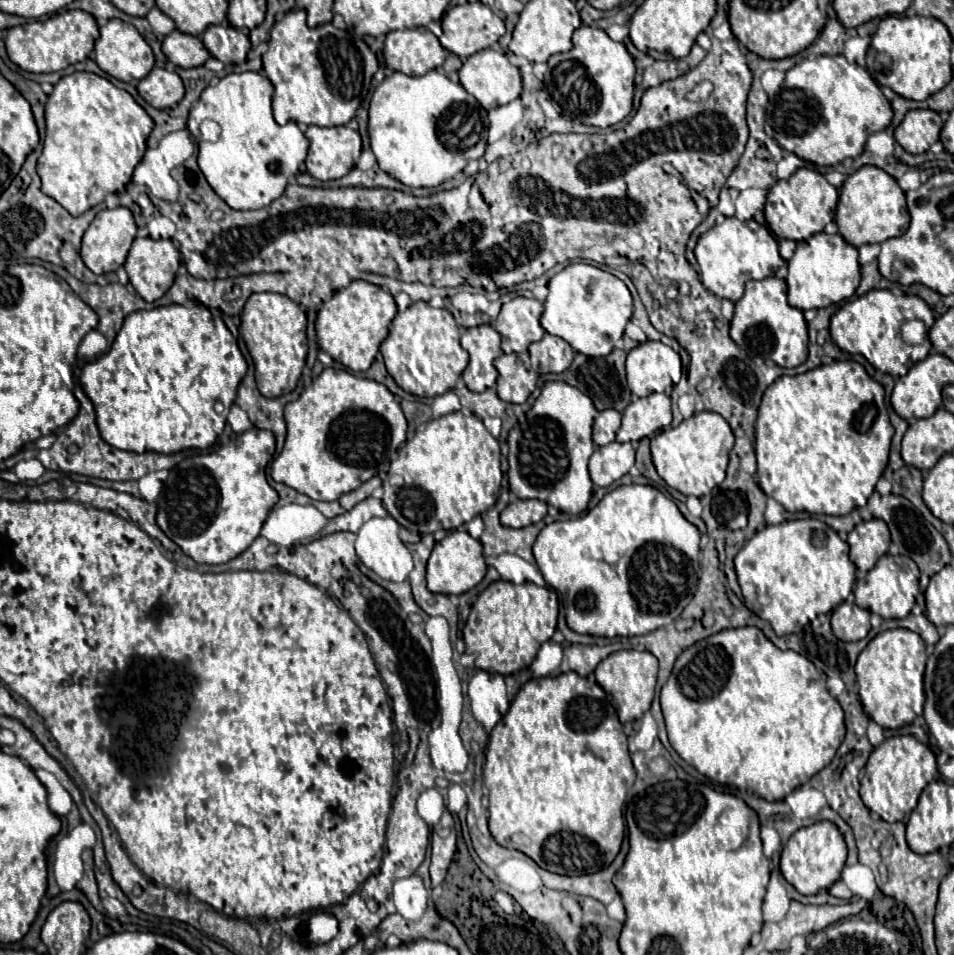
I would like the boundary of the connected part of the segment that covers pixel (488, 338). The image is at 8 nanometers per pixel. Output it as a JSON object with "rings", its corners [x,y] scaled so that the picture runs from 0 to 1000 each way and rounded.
{"rings":[[[513,339],[490,343],[483,350],[483,362],[492,369],[492,381],[484,392],[488,404],[499,412],[515,406],[521,398],[517,379],[527,371],[523,348]]]}

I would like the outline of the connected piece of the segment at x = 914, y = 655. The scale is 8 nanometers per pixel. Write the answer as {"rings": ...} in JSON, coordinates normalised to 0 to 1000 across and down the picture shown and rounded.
{"rings":[[[938,658],[921,662],[900,685],[896,695],[898,716],[900,716],[900,729],[905,735],[905,741],[913,754],[917,754],[926,762],[944,762],[949,758],[955,758],[959,752],[959,746],[955,741],[955,718],[953,718],[953,706],[955,710],[961,710],[970,704],[972,683],[970,672],[963,664]]]}

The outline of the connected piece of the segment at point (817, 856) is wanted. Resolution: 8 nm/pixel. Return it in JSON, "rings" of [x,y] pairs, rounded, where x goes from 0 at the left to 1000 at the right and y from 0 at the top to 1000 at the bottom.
{"rings":[[[863,859],[863,861],[854,861],[852,865],[835,869],[827,877],[819,894],[819,915],[827,926],[833,928],[835,934],[850,938],[856,936],[858,932],[871,930],[871,926],[879,921],[882,911],[886,907],[886,898],[888,898],[888,886],[884,873],[875,863]]]}

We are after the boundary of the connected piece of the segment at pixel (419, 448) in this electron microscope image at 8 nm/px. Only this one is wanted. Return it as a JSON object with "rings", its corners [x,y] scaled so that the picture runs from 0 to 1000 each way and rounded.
{"rings":[[[481,429],[462,436],[458,440],[452,440],[441,450],[437,450],[429,463],[420,467],[416,480],[410,484],[406,503],[401,505],[401,513],[404,513],[401,530],[420,551],[441,561],[454,559],[460,553],[464,555],[481,553],[483,549],[492,547],[496,540],[502,540],[521,526],[523,509],[527,503],[523,490],[523,477],[525,477],[523,463],[510,452],[506,442],[498,434],[490,429]]]}

